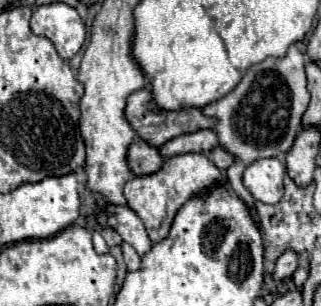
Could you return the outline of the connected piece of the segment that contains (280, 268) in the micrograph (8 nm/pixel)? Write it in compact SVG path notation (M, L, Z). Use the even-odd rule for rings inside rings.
M285 250L277 264L275 264L275 272L273 272L273 278L275 280L287 280L295 270L297 270L297 264L299 264L299 254L295 250Z

